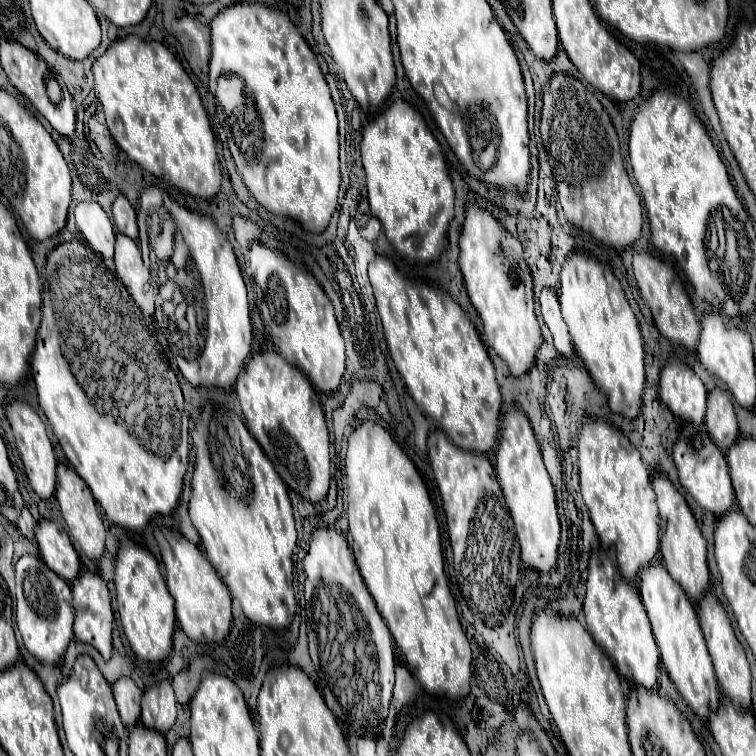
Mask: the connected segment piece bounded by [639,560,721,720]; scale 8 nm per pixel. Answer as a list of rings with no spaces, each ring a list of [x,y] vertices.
[[[655,560],[651,566],[647,566],[641,574],[639,594],[643,600],[643,606],[647,610],[655,642],[659,646],[661,662],[665,672],[669,674],[671,682],[675,684],[679,696],[685,700],[689,710],[697,714],[699,718],[709,718],[709,712],[717,710],[721,702],[719,686],[715,680],[711,656],[707,652],[707,644],[699,626],[699,618],[695,612],[695,606],[687,600],[685,592],[681,592],[679,584],[673,582],[665,566]]]

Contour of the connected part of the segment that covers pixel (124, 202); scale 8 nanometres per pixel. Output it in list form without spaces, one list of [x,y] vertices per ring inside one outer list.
[[[119,196],[113,202],[113,220],[115,220],[115,226],[119,228],[121,234],[137,240],[137,216],[135,216],[135,208],[129,204],[129,200],[125,196]]]

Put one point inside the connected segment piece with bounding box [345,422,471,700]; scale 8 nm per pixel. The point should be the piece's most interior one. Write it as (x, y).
(396, 541)

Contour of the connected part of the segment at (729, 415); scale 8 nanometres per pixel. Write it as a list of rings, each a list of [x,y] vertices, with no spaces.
[[[721,388],[711,390],[707,396],[705,426],[711,440],[717,444],[717,448],[721,448],[721,452],[725,452],[739,438],[731,396]]]

